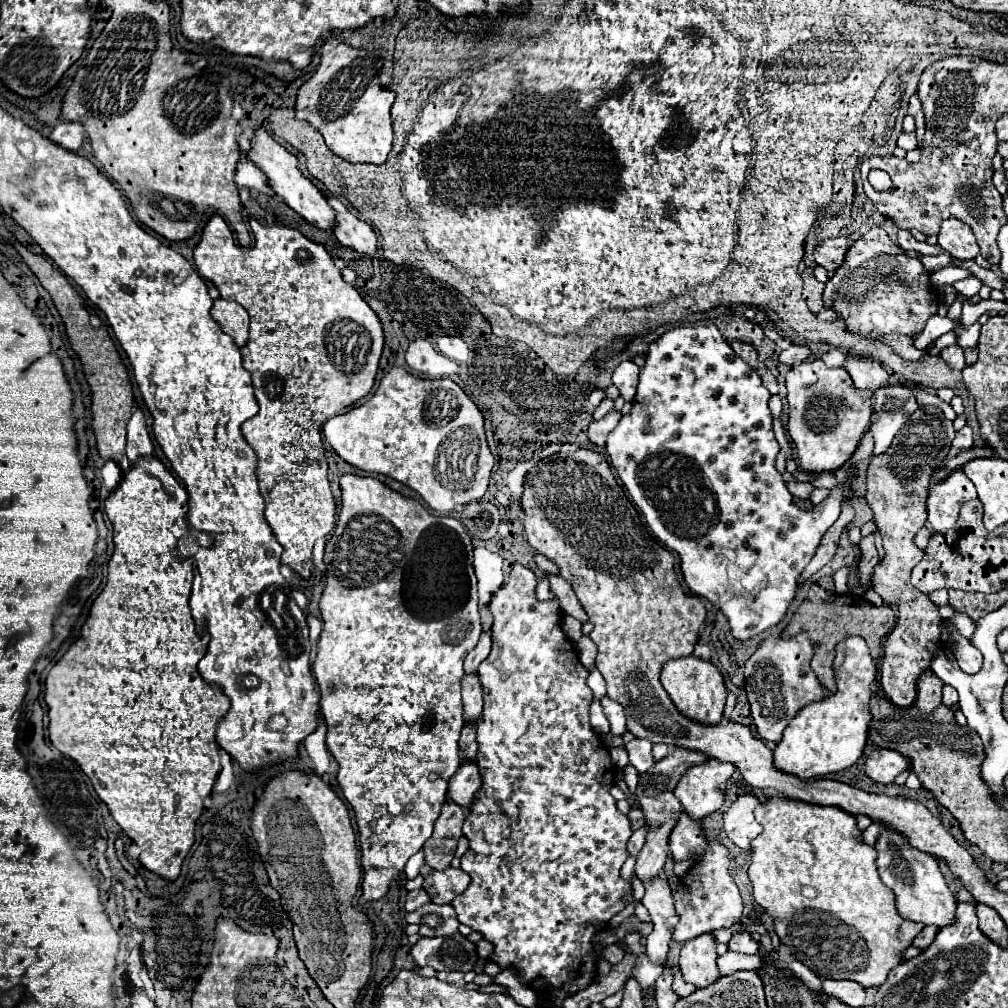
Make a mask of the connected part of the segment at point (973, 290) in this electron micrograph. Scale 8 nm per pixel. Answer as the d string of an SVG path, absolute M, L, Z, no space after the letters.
M966 278L966 280L958 280L952 284L956 288L956 292L962 296L962 298L972 298L978 294L980 290L980 280L978 278Z

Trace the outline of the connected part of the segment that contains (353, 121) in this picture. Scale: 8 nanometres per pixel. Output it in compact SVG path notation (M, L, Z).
M330 40L322 46L322 62L314 76L298 90L296 98L296 118L308 120L322 136L326 146L340 158L348 162L368 162L368 164L384 164L386 156L392 150L392 120L390 108L394 104L396 94L386 90L378 82L378 74L382 68L382 60L370 50L356 50L344 42Z

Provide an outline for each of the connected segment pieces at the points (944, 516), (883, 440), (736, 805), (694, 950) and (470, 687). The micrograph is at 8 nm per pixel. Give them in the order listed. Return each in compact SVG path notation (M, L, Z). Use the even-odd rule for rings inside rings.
M958 470L944 482L930 488L928 494L928 526L936 532L948 530L956 524L958 512L964 502L976 498L976 488L968 476Z
M896 382L886 386L886 390L874 392L876 422L872 422L870 428L870 434L874 436L874 454L888 450L896 432L906 424L916 408L914 392L904 382Z
M744 794L732 802L730 810L724 814L724 830L728 838L742 850L750 848L750 842L762 832L762 826L754 820L754 808L760 804L756 796Z
M702 934L690 942L684 942L680 952L680 972L684 982L696 988L706 988L720 978L716 966L716 942L712 934Z
M464 674L462 680L462 702L464 702L464 720L474 722L478 718L478 714L482 712L482 684L478 674Z

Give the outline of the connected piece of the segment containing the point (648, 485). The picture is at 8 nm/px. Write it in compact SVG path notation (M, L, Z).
M678 326L678 328L664 332L654 342L650 342L648 354L646 354L646 364L640 368L640 380L636 386L636 396L632 400L632 410L628 416L622 416L620 424L608 434L608 442L606 442L606 454L610 458L610 464L614 464L614 470L618 472L626 490L630 492L634 504L642 510L646 524L650 526L654 536L664 546L678 552L680 570L682 570L684 582L690 588L690 592L694 596L702 596L702 598L710 600L712 604L718 604L718 608L726 614L726 618L730 622L730 630L732 630L734 638L738 638L738 640L748 640L756 634L762 634L770 626L778 624L784 618L784 614L798 590L798 576L802 574L806 564L816 554L822 534L840 516L842 502L850 498L848 492L852 488L852 482L844 480L842 488L832 488L830 496L808 512L798 508L792 502L792 494L786 490L786 484L774 466L780 446L778 446L774 432L772 432L772 414L768 408L768 400L770 400L770 392L762 386L760 376L730 348L730 344L722 338L722 334L718 332L716 326Z

